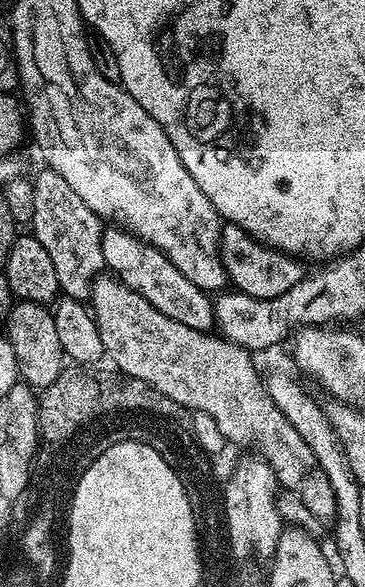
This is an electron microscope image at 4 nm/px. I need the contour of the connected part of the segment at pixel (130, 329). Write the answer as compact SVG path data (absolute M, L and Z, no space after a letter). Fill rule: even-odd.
M104 277L94 279L88 298L92 303L96 328L100 328L100 340L104 340L105 357L111 358L110 362L127 379L142 382L163 399L174 401L189 412L212 416L231 447L247 446L250 449L247 451L253 452L271 466L281 488L296 492L313 516L322 524L329 523L336 512L336 496L332 492L332 484L328 484L328 476L320 468L316 456L312 456L312 448L304 444L304 436L300 436L300 432L292 428L284 412L276 408L272 396L266 390L264 374L258 371L258 366L254 363L255 355L245 346L238 346L220 336L210 338L214 336L207 336L196 328L187 328L185 324L176 324L176 320L168 320L168 316L156 312L156 308L152 308L152 304L148 304L148 300L140 296L140 292L128 288L117 277Z

